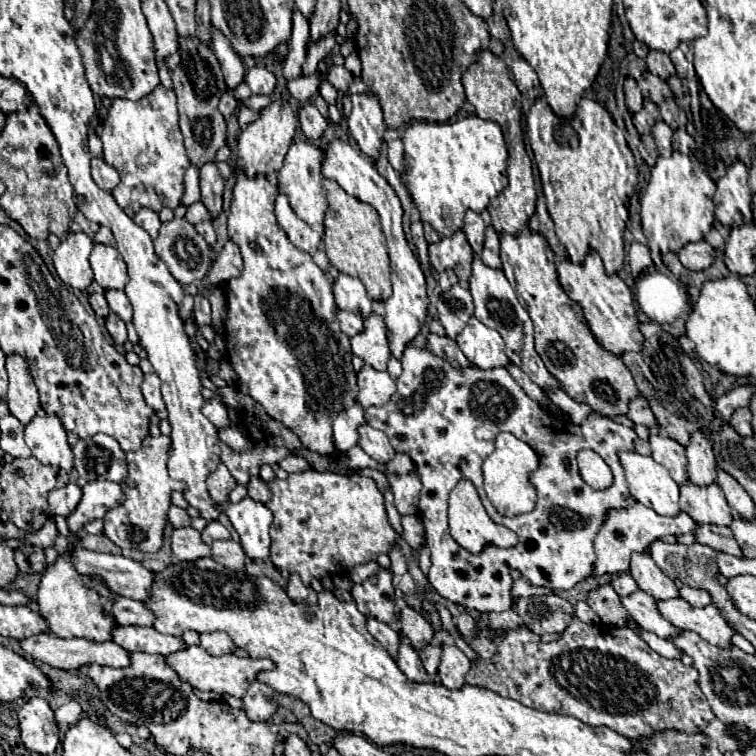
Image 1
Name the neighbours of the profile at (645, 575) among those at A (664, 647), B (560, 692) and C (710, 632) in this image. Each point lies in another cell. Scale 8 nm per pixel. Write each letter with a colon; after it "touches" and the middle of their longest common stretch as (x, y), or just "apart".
A: apart
B: apart
C: touches (667, 599)

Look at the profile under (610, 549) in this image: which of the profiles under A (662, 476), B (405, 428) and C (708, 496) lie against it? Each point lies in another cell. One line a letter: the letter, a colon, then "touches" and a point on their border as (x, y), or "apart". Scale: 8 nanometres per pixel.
A: touches (655, 510)
B: touches (599, 531)
C: touches (690, 516)

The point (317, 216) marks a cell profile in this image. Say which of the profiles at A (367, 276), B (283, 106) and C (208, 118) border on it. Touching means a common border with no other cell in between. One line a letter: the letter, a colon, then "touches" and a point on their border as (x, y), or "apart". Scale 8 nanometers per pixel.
A: touches (325, 198)
B: touches (284, 158)
C: apart

